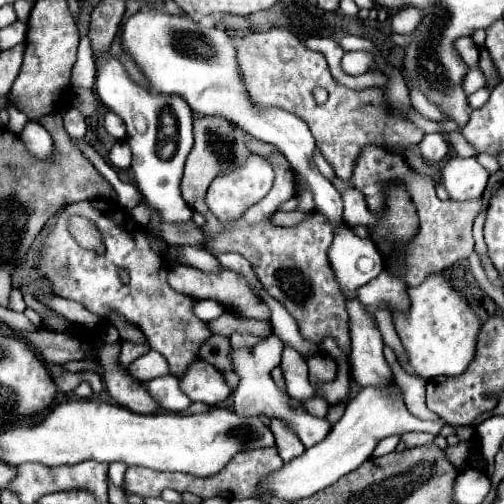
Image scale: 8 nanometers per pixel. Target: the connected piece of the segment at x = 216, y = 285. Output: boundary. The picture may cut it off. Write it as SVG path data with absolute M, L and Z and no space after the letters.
M171 264L169 266L169 274L167 274L167 282L173 290L183 292L191 298L213 298L219 300L223 306L235 306L239 308L239 312L247 318L255 318L255 320L269 320L269 308L267 304L259 298L257 292L253 292L247 282L231 272L231 270L223 270L221 274L209 274L209 272L201 272L201 270L193 270L187 266L179 266L179 264Z

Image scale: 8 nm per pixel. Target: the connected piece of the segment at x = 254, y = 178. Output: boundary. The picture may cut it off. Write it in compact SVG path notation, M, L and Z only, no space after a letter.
M251 156L243 166L235 168L233 172L215 178L215 182L209 186L205 202L209 206L209 210L217 216L219 222L233 222L239 220L243 216L243 212L247 208L251 208L253 204L257 204L273 186L273 168L269 162L265 162L265 158L259 156Z

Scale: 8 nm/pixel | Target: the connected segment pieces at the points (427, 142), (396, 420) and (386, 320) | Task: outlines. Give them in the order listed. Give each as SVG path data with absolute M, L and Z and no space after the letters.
M425 134L419 148L421 148L421 156L427 162L441 162L447 156L447 142L443 134Z
M397 382L383 384L383 386L365 386L359 390L355 398L349 400L345 414L341 420L331 428L331 432L315 446L307 448L301 456L293 458L291 462L283 464L279 470L267 474L259 482L257 498L269 502L271 498L279 498L283 502L297 502L301 498L313 496L315 492L335 484L341 476L359 468L365 460L371 458L375 446L393 434L405 432L431 432L439 434L445 422L427 422L415 418L403 400L403 390Z
M379 308L379 310L375 310L375 318L377 318L377 324L379 324L379 330L381 330L381 334L383 334L385 344L387 344L387 346L391 346L391 348L395 350L395 354L397 354L397 358L399 358L401 366L405 368L405 372L415 374L415 370L413 370L413 368L409 366L409 362L407 362L405 350L403 350L401 340L399 340L397 332L395 332L395 326L393 326L393 318L391 318L391 314L389 314L385 308Z

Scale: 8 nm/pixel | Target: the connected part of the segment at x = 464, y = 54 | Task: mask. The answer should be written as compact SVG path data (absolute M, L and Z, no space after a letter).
M469 36L459 38L459 40L455 42L455 48L457 48L457 52L461 54L461 58L467 62L469 68L477 66L477 60L479 60L479 48L475 46L475 42L473 42Z

